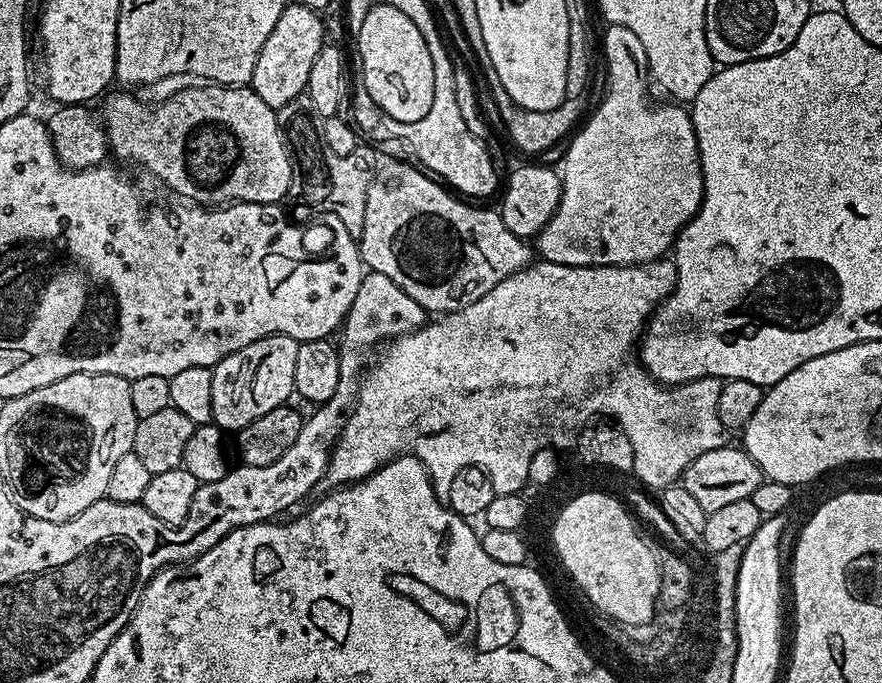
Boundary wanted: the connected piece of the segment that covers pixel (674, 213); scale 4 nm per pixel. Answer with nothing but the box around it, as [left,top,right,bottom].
[534,24,704,268]

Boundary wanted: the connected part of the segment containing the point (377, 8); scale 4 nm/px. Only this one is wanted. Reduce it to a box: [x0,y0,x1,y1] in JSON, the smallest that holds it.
[354,2,434,120]

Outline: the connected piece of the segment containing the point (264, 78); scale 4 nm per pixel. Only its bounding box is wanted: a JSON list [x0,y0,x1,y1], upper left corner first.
[250,2,325,110]

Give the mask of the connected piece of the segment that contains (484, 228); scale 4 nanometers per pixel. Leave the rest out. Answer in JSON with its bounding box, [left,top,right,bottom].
[358,162,534,314]

